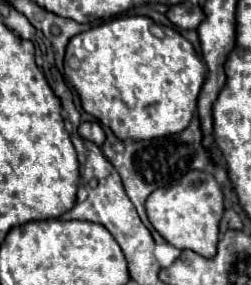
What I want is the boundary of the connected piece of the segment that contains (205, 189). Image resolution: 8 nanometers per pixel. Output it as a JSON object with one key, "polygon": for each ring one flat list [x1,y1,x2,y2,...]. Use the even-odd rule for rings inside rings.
{"polygon":[[191,170,187,182,173,184,169,188,157,188,145,202,147,218,153,228,175,248,193,250,203,258,213,258,219,240,219,222,225,212,223,192,211,172]]}

